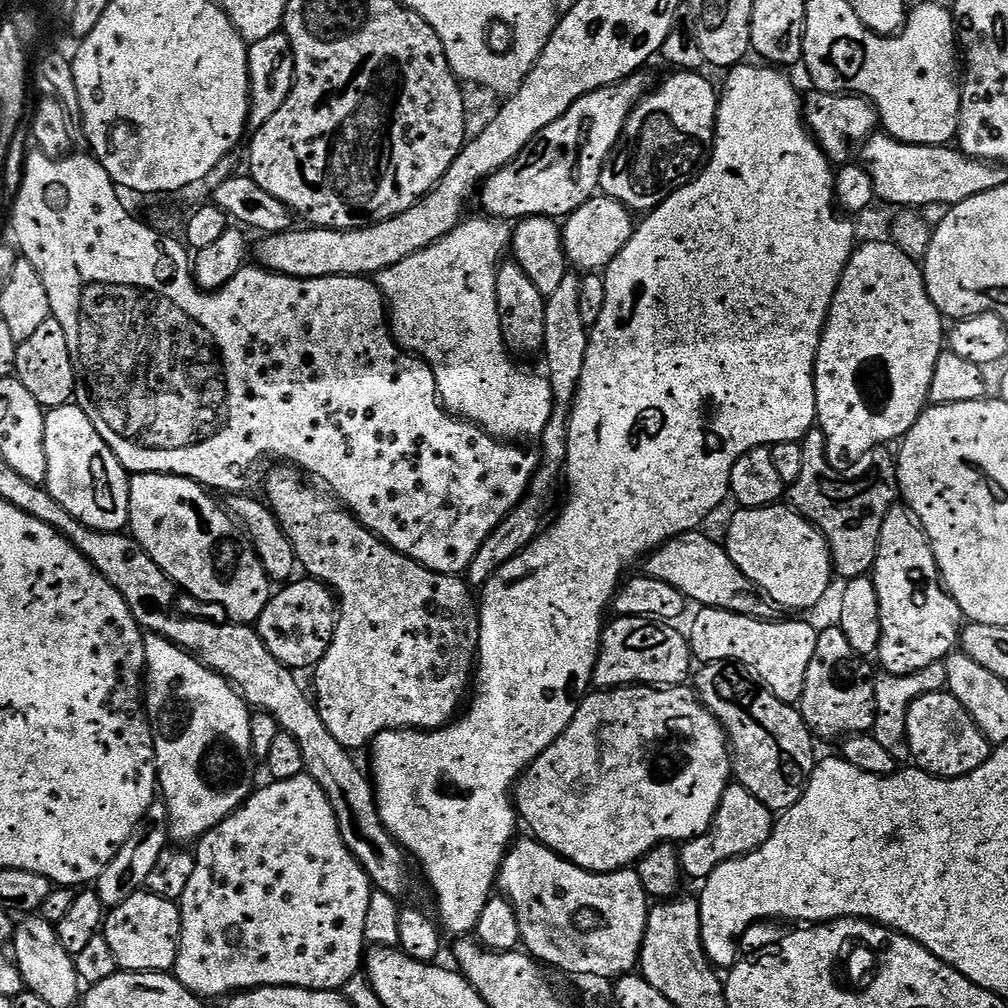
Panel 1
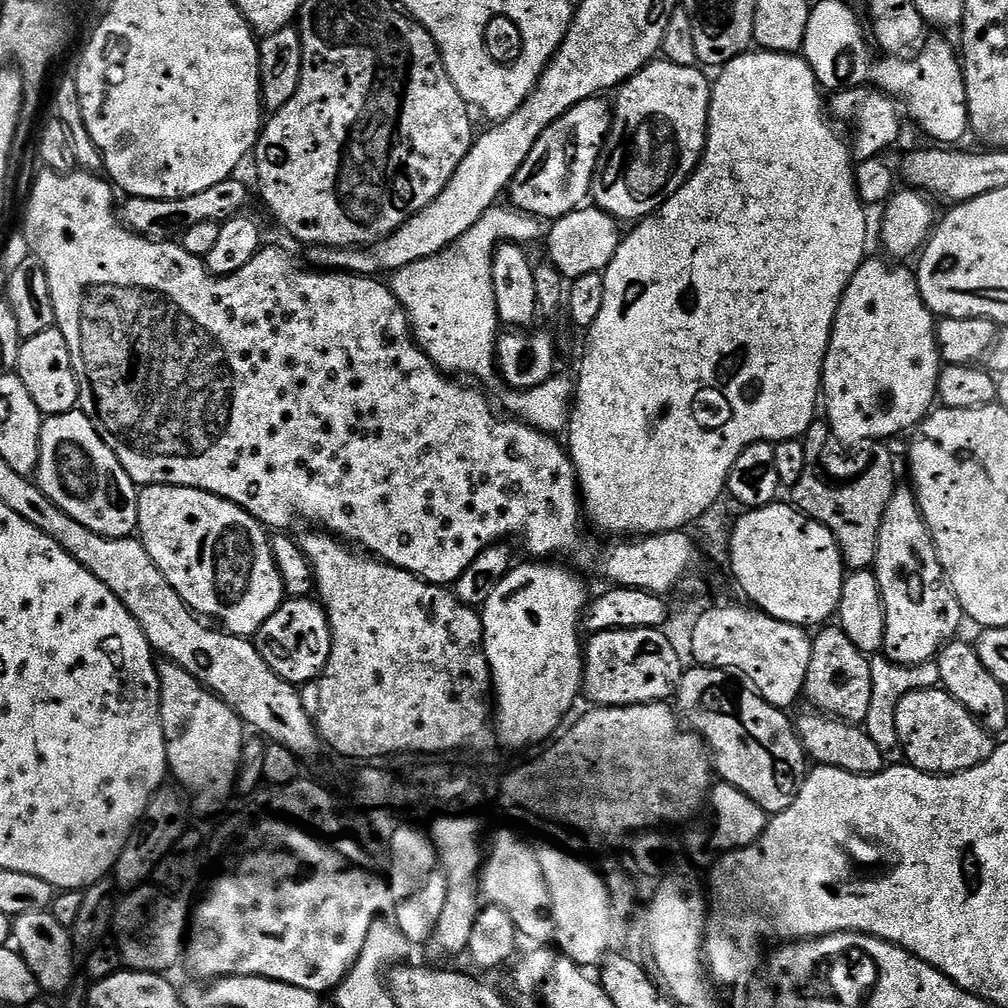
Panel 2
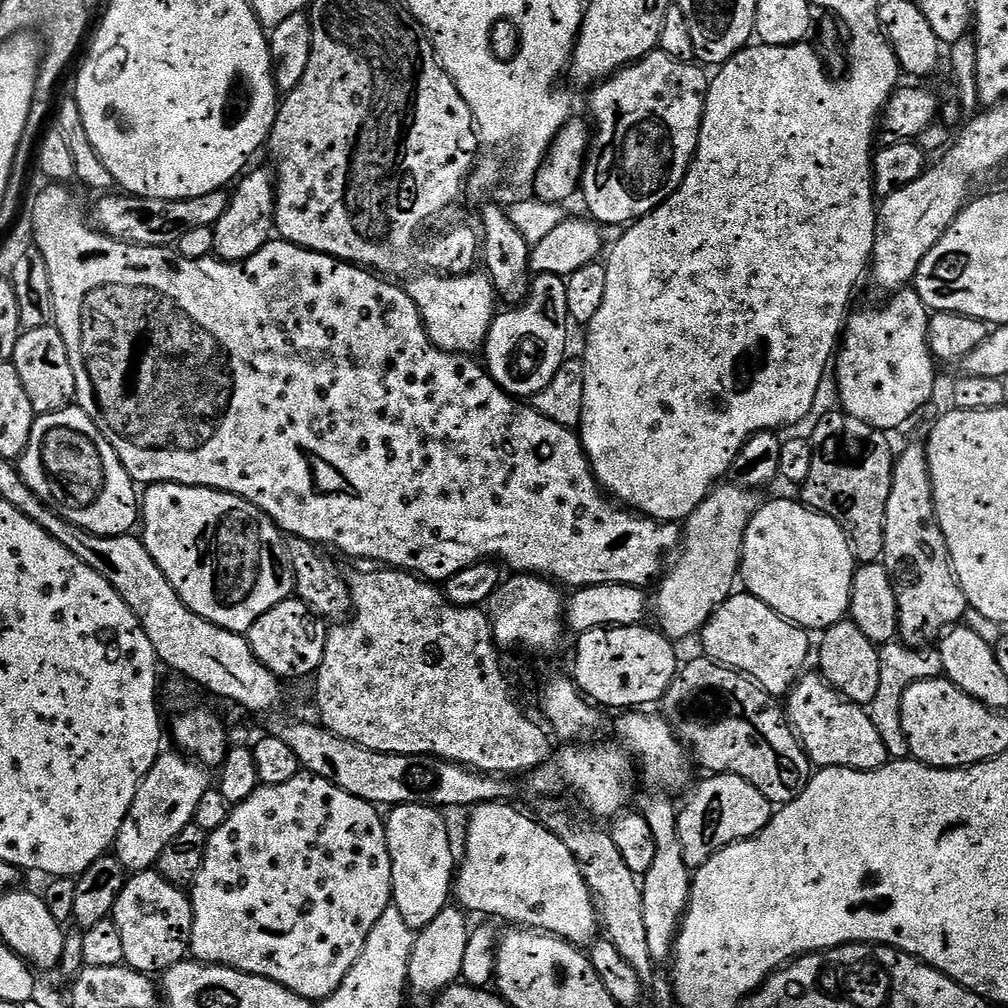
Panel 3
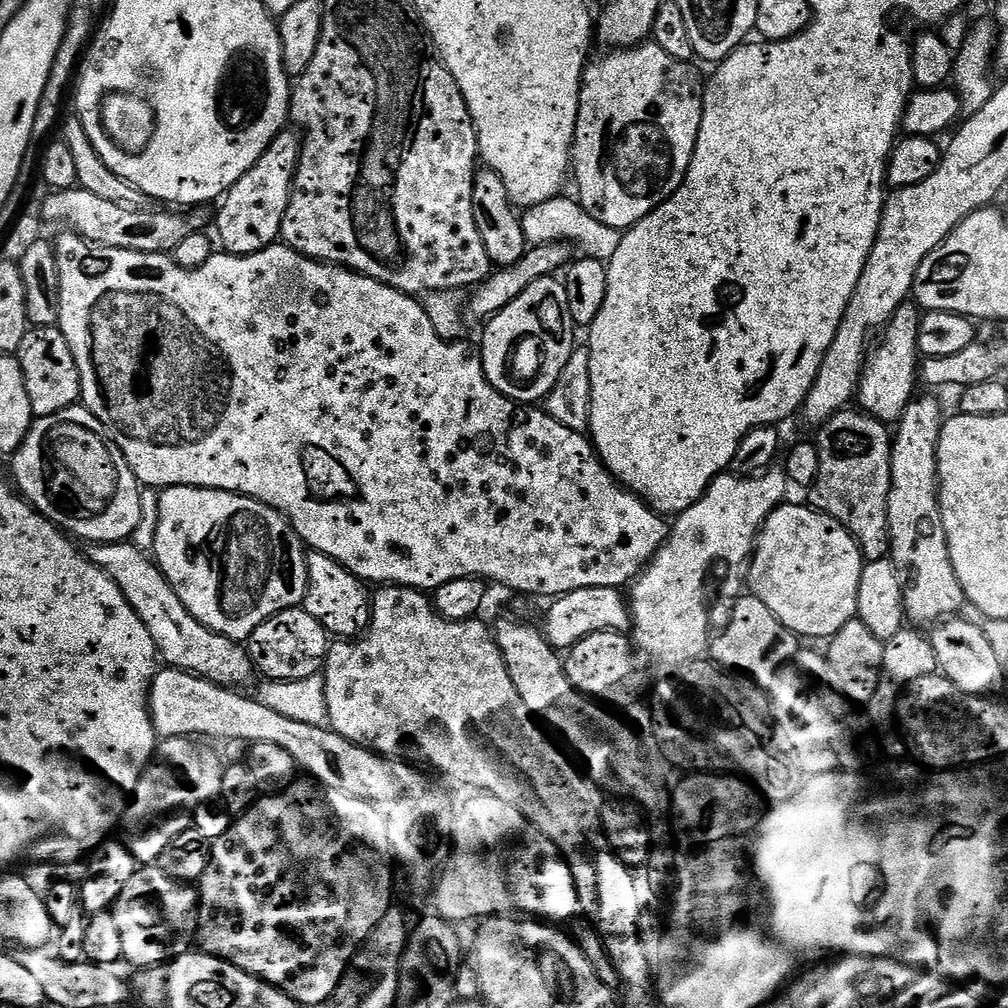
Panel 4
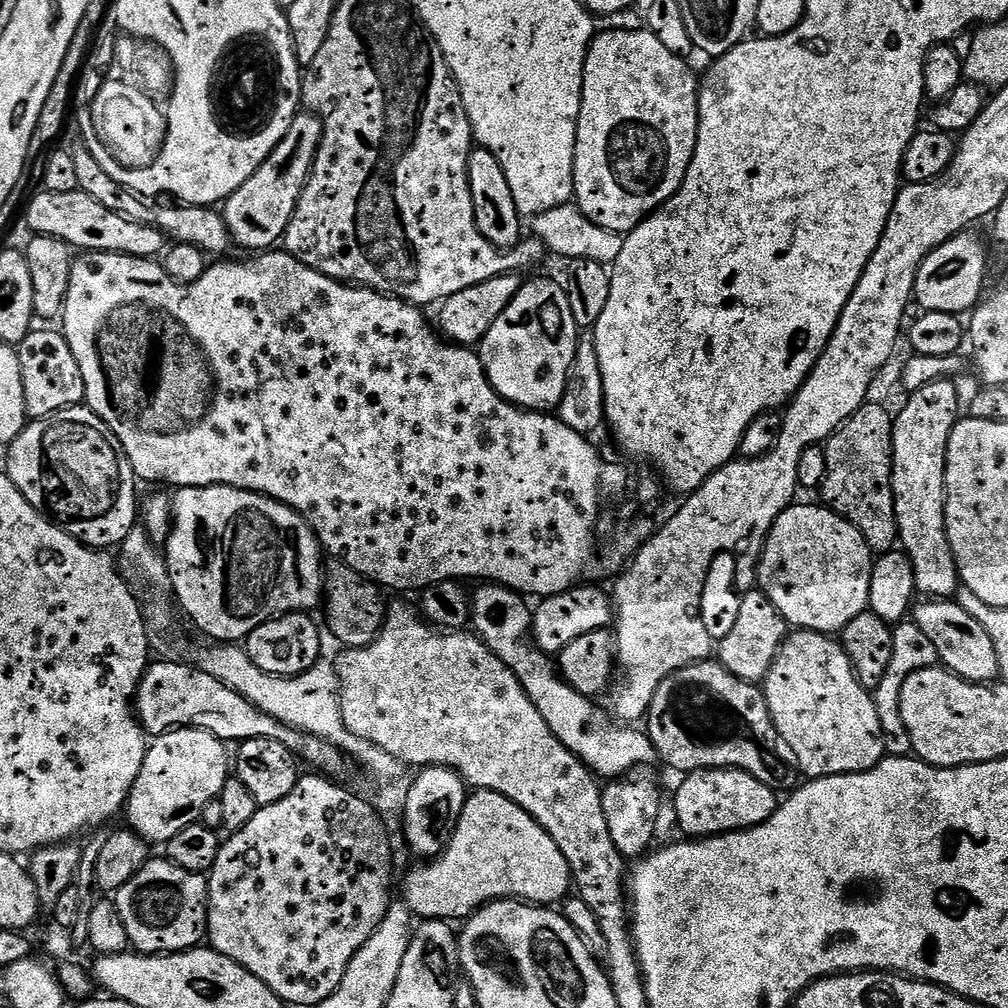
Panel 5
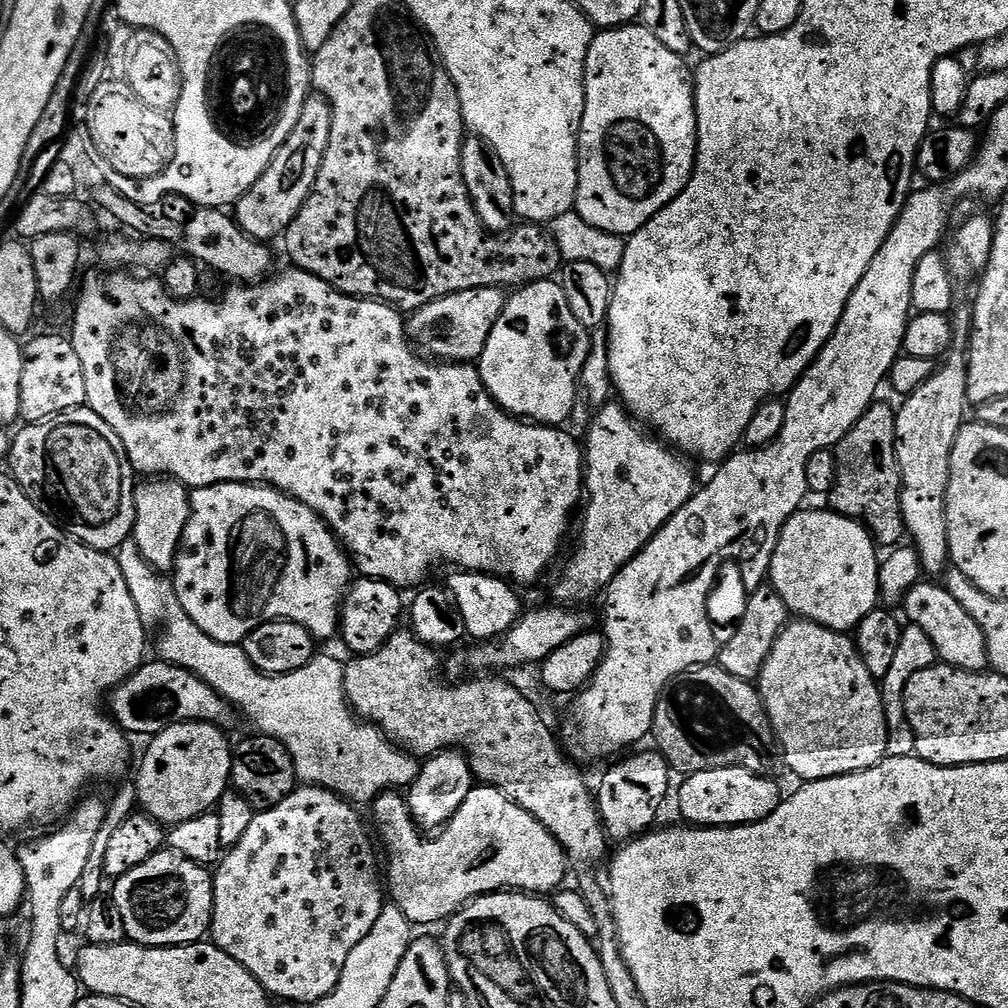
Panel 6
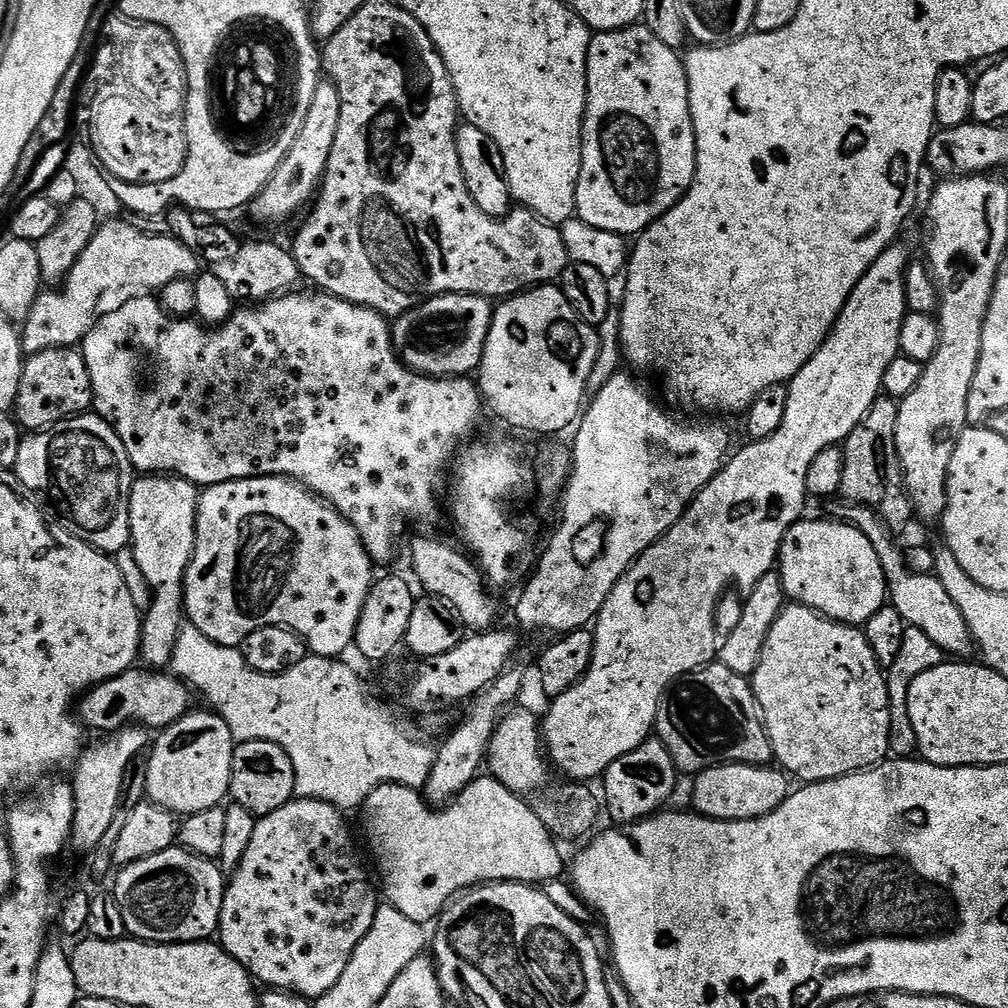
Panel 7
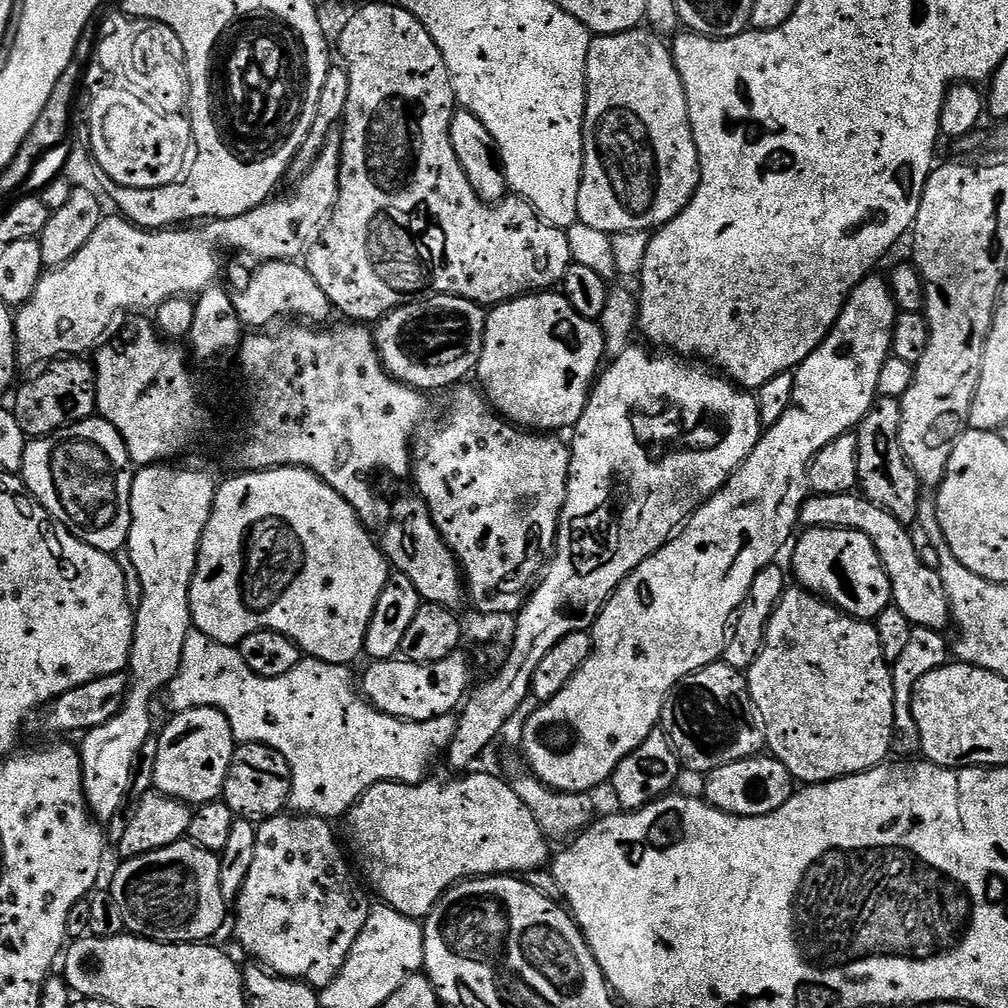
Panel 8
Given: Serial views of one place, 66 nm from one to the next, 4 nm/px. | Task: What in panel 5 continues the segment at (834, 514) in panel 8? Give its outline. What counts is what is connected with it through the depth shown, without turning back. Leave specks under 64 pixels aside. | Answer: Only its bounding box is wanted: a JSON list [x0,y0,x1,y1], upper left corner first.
[910,598,1000,684]

